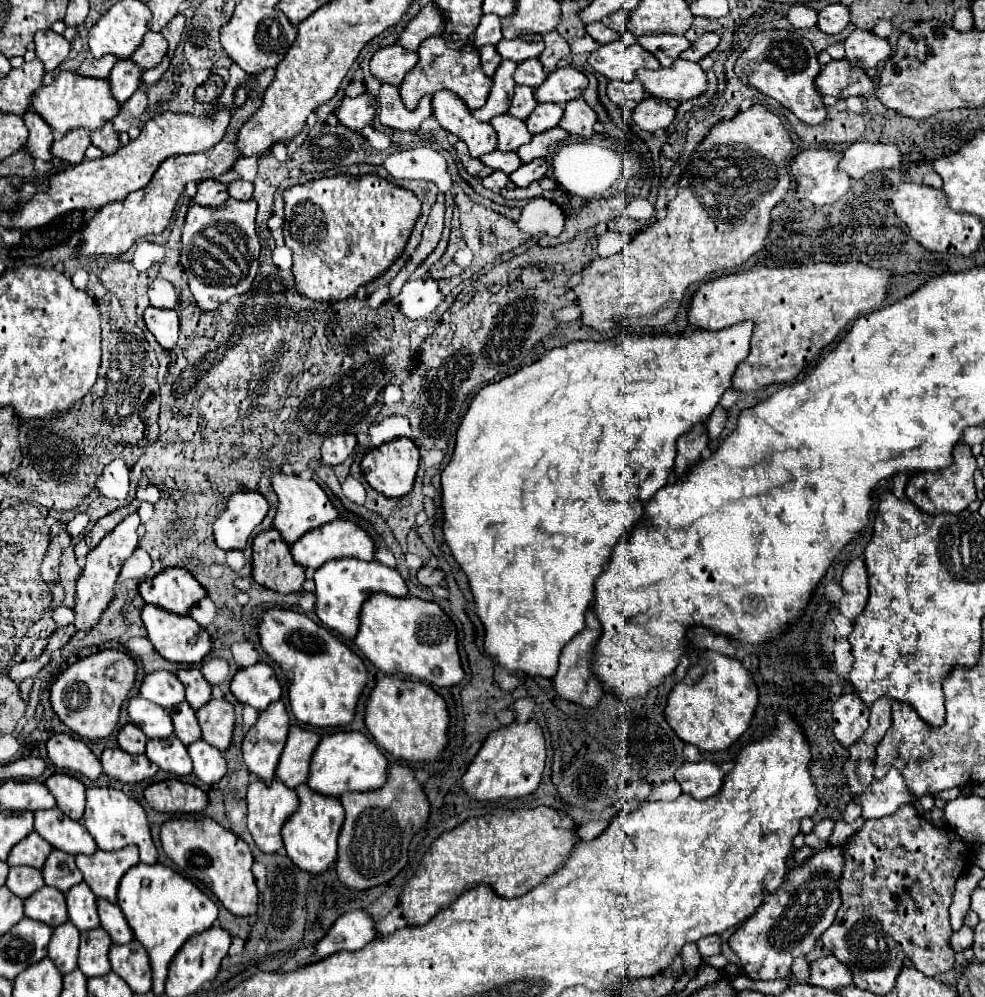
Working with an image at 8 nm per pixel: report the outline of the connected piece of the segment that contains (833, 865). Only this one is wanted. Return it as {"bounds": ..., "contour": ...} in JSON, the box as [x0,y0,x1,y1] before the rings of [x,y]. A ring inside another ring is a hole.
{"bounds":[729,847,843,979],"contour":[[[825,847],[805,865],[787,871],[777,893],[767,893],[767,901],[731,937],[729,947],[741,959],[743,971],[751,979],[785,979],[791,975],[795,957],[805,957],[815,949],[815,941],[835,921],[839,901],[839,877],[843,871],[843,847]]]}

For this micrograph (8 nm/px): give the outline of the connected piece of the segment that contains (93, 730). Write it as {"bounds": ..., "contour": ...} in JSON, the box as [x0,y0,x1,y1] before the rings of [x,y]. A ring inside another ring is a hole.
{"bounds":[51,649,137,739],"contour":[[[107,649],[65,669],[51,685],[51,707],[57,717],[83,739],[105,739],[117,727],[121,703],[135,683],[137,665],[123,651]]]}

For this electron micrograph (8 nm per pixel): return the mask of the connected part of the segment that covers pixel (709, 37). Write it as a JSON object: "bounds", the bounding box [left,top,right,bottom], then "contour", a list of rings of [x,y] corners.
{"bounds":[681,33,719,61],"contour":[[[703,33],[687,51],[681,53],[681,59],[687,61],[701,61],[705,55],[709,55],[717,45],[719,45],[719,35],[717,33]]]}

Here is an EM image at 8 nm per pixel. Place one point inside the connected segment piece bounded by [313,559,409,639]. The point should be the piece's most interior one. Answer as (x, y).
(341, 586)

